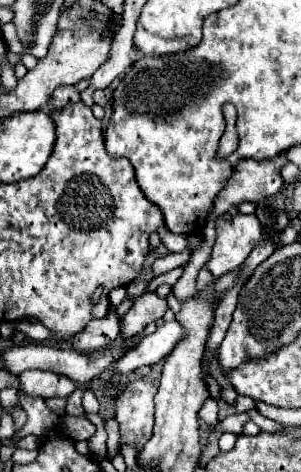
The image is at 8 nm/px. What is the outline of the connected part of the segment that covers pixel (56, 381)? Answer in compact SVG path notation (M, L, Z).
M28 370L18 376L20 392L30 398L52 398L52 396L68 396L76 388L74 382L66 376L48 372L48 370Z

